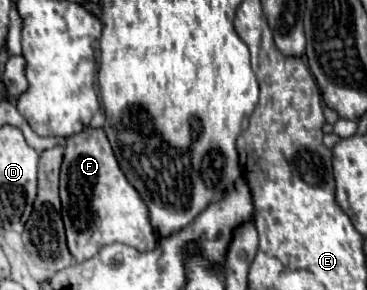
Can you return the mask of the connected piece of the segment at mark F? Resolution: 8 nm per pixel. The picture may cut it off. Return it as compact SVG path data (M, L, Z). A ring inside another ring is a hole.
M88 127L68 139L60 171L60 197L66 241L76 263L86 261L88 257L96 255L98 249L114 241L134 245L138 251L154 251L160 245L158 235L150 223L148 207L116 163L114 151L108 143L104 129Z

